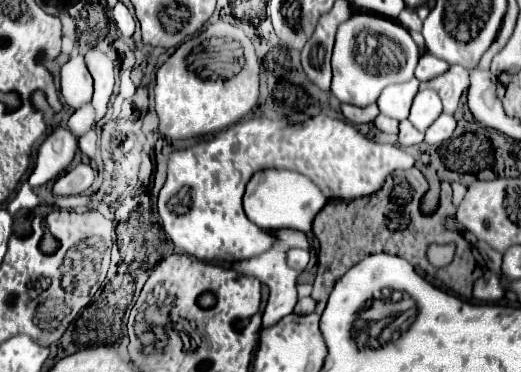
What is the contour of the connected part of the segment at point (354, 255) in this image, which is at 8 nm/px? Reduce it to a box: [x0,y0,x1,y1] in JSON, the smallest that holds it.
[312,167,458,315]

